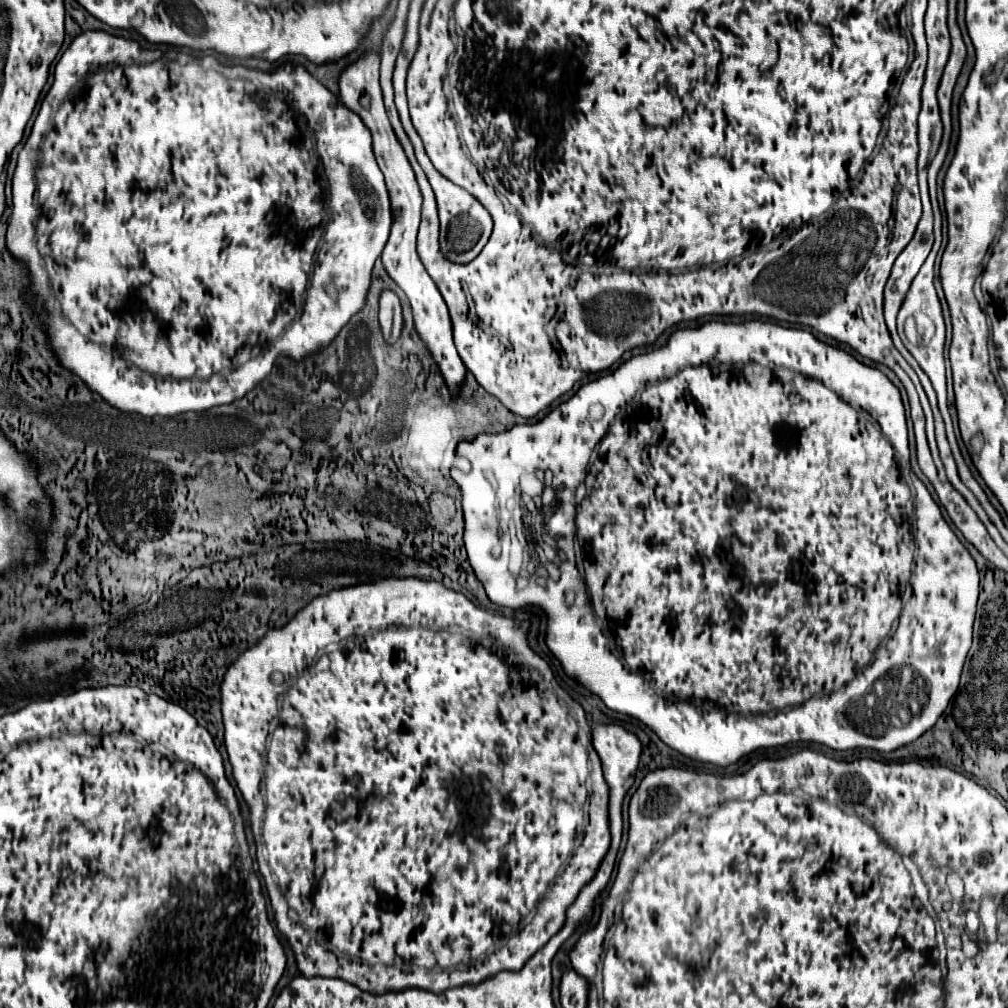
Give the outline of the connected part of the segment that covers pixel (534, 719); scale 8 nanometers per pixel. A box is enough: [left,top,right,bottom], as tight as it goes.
[221,579,611,993]

